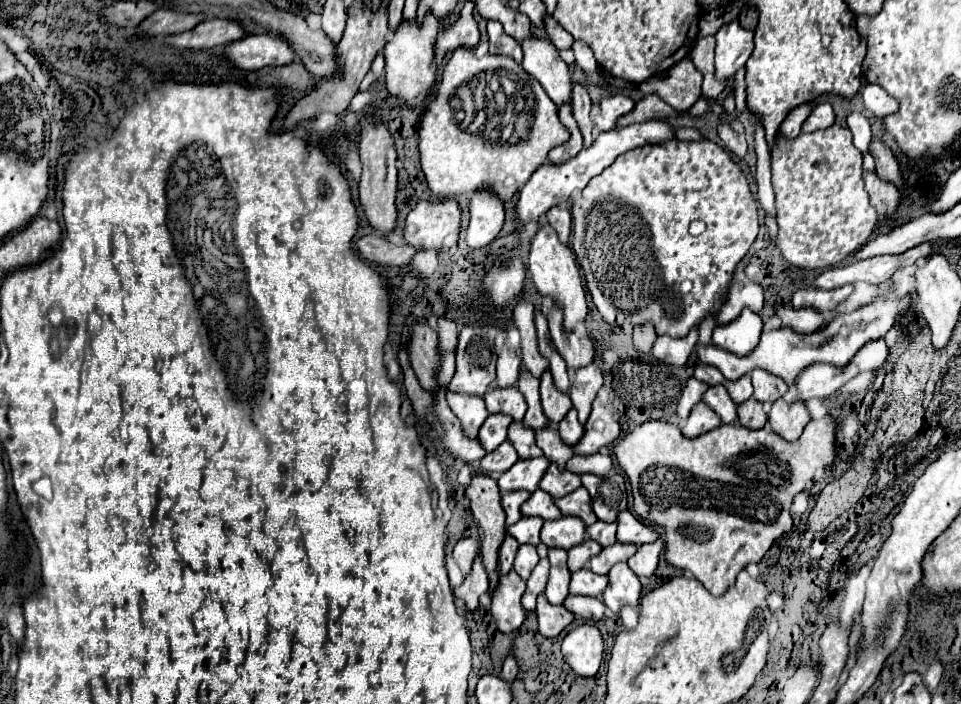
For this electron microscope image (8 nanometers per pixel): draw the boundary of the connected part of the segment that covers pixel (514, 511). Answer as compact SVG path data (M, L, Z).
M517 490L517 492L507 492L501 496L501 504L503 504L503 510L507 514L507 526L509 524L515 524L521 520L521 506L523 502L531 496L531 492L527 490Z

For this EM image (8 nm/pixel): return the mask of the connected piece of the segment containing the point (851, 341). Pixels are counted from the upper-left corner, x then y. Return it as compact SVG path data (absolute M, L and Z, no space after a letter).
M909 294L903 298L879 296L871 304L859 306L853 312L835 314L829 322L825 322L825 326L821 330L817 330L813 334L797 334L795 330L789 330L789 328L777 328L771 332L763 332L755 350L749 352L747 356L737 356L723 348L717 348L717 346L707 346L707 348L701 346L697 350L699 360L719 368L721 374L731 380L737 380L743 374L749 374L753 368L763 368L775 376L781 376L789 386L793 386L795 380L799 378L799 374L811 364L825 362L825 364L833 364L833 366L845 366L865 342L885 336L887 330L897 322L897 318L901 318L911 308L911 302L913 300Z

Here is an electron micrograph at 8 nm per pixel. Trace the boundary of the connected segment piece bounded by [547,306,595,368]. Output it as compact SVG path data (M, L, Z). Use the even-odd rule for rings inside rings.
M557 306L551 308L551 312L547 314L547 320L549 320L551 340L569 368L581 368L593 362L595 350L593 350L591 338L589 336L577 338L575 334L565 334L561 330L561 310L557 310Z

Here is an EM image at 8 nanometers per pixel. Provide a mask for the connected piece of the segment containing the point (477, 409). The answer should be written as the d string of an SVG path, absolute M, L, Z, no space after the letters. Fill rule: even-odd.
M447 394L449 408L459 418L463 432L467 438L477 438L477 430L481 422L489 416L485 402L481 396L465 396L465 394Z

